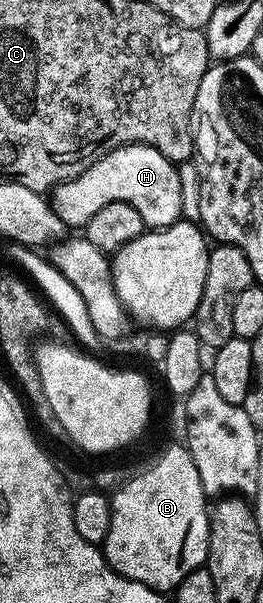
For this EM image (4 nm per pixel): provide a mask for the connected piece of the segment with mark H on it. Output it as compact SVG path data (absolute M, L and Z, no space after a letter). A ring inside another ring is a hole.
M119 144L97 157L71 180L51 192L51 207L66 229L84 229L95 210L111 202L127 202L141 215L146 229L166 228L182 219L181 174L178 165L149 144Z

